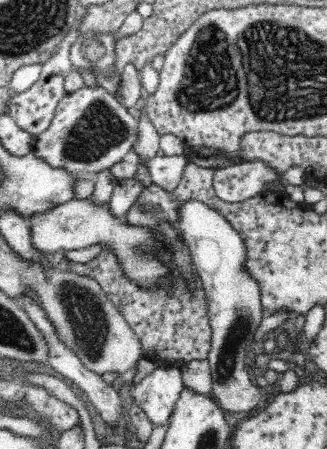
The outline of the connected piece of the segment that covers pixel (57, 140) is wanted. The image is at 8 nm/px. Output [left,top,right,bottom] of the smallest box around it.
[32,85,138,172]

